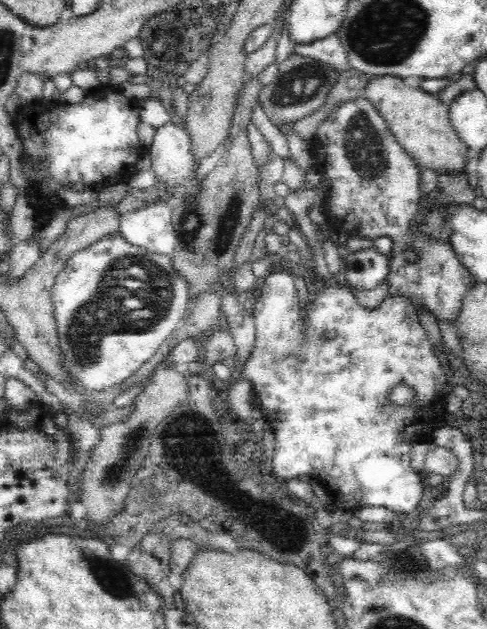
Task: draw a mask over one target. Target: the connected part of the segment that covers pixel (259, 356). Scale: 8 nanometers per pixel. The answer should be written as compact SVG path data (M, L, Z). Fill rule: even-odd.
M271 269L271 273L265 278L264 285L258 295L250 302L251 315L254 317L255 342L251 348L248 360L241 368L239 378L229 385L223 383L223 392L230 392L239 379L248 381L252 386L252 395L258 403L261 417L266 420L275 434L274 455L271 459L271 467L281 479L297 479L299 476L309 476L318 483L329 495L331 503L337 508L337 512L352 512L361 507L385 507L388 510L401 513L411 513L417 509L424 495L427 481L424 473L411 467L411 450L417 444L431 442L432 431L441 427L441 416L445 417L443 406L447 396L442 393L449 383L448 376L442 368L441 362L433 351L431 341L427 339L427 332L423 329L419 320L419 312L403 299L403 296L395 295L387 297L377 308L366 309L362 307L353 296L353 290L329 286L318 293L316 299L301 306L295 288L294 273L287 270ZM397 386L409 386L415 392L415 399L411 405L405 407L393 407L389 403L389 392Z

